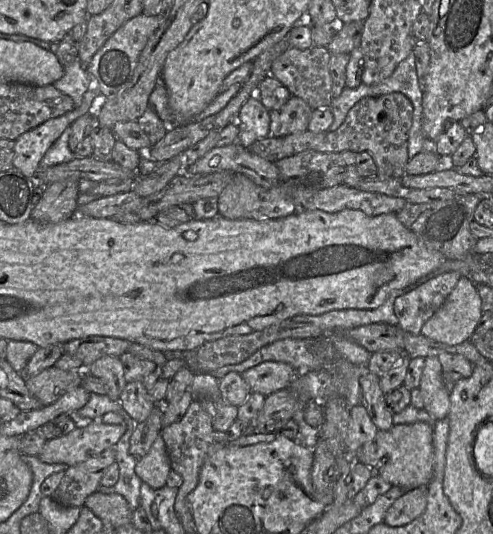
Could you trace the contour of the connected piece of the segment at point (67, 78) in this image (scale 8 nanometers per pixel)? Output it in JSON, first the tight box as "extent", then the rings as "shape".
{"extent":[52,58,93,107],"shape":[[[77,58],[70,65],[64,67],[64,75],[52,85],[62,93],[69,95],[73,99],[75,107],[79,107],[84,93],[90,85],[93,85],[93,79],[86,70],[86,66]]]}

